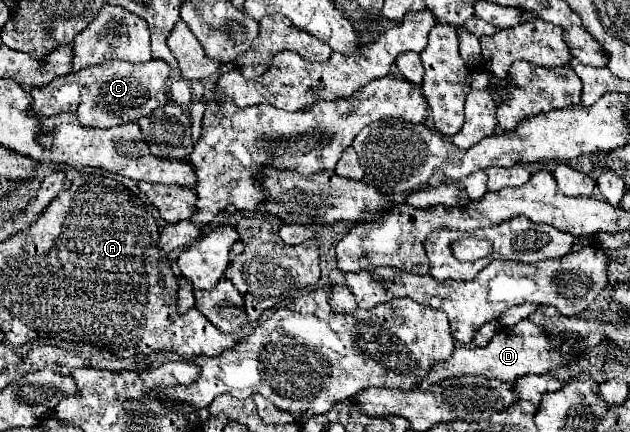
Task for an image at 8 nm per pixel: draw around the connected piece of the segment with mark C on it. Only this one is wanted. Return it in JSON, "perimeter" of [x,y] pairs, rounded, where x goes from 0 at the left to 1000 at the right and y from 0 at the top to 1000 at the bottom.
{"perimeter":[[[170,141],[157,155],[138,155],[122,169],[87,178],[68,201],[52,201],[49,252],[62,266],[90,266],[116,257],[138,294],[173,299],[179,289],[217,280],[233,262],[268,238],[268,178],[271,155],[262,141],[237,141],[230,150],[211,150],[202,141]]]}

